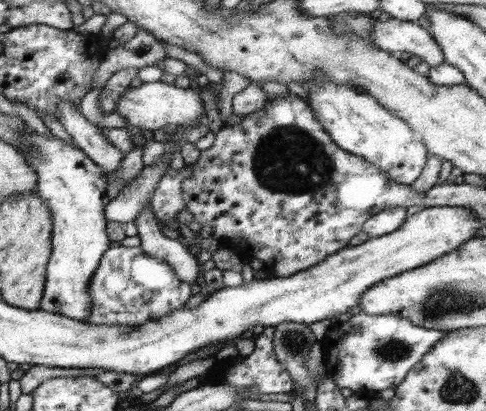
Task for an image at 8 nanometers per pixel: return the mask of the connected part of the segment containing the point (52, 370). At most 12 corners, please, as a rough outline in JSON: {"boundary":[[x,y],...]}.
{"boundary":[[44,367],[24,368],[19,379],[23,394],[31,394],[44,381],[59,377],[94,377],[105,373],[89,369]]}

